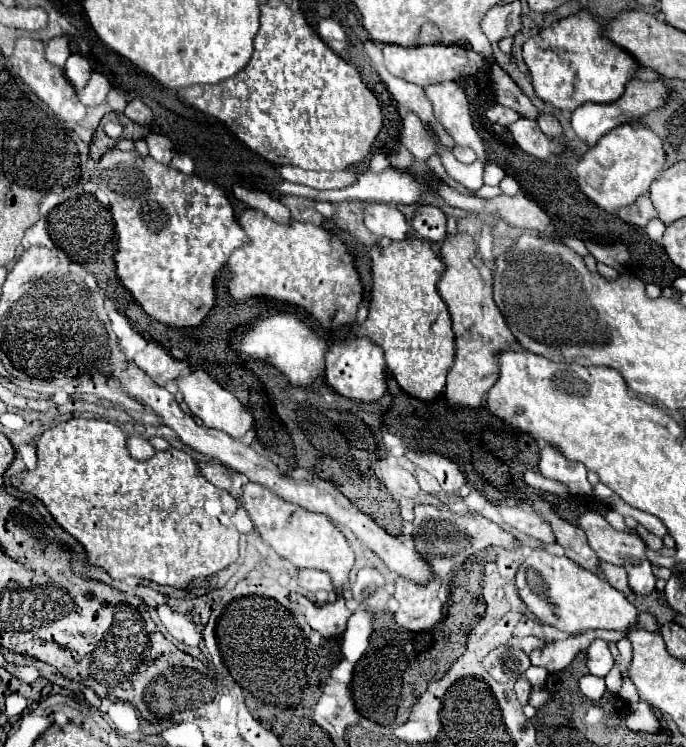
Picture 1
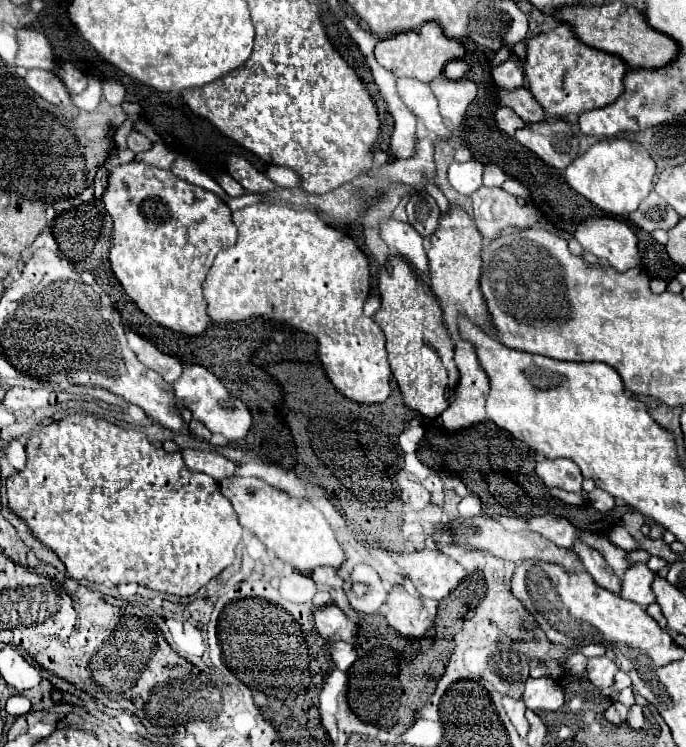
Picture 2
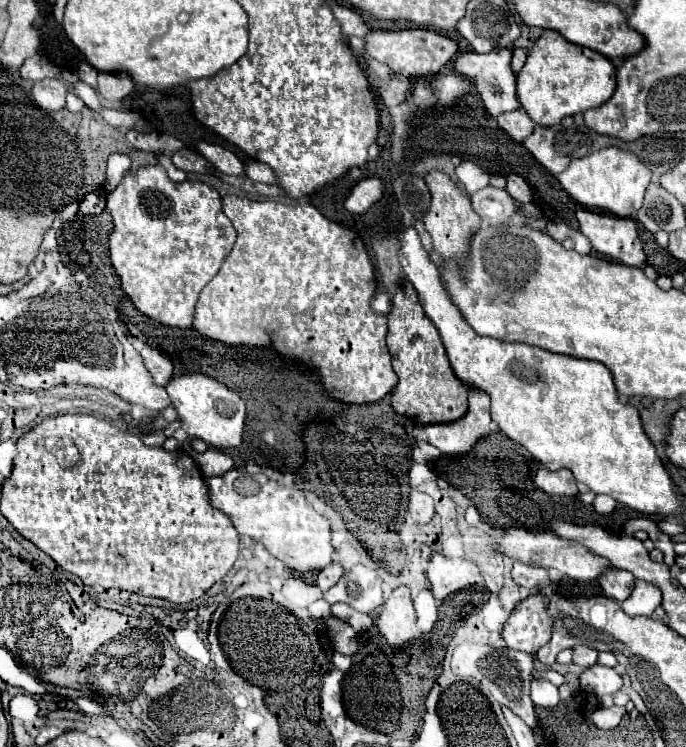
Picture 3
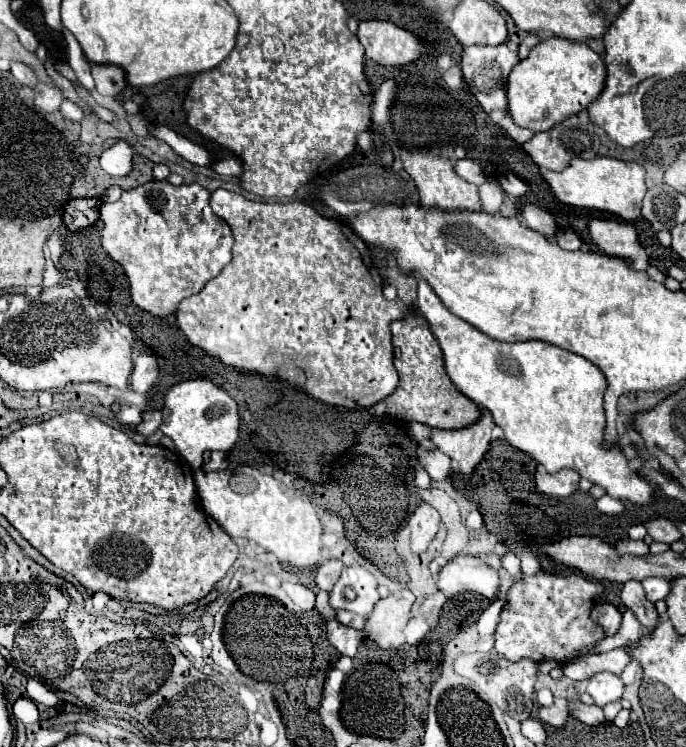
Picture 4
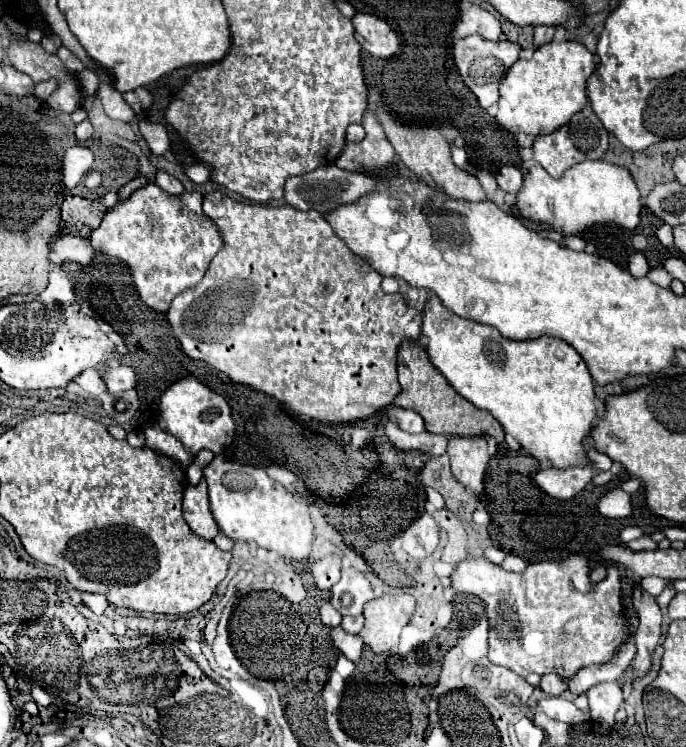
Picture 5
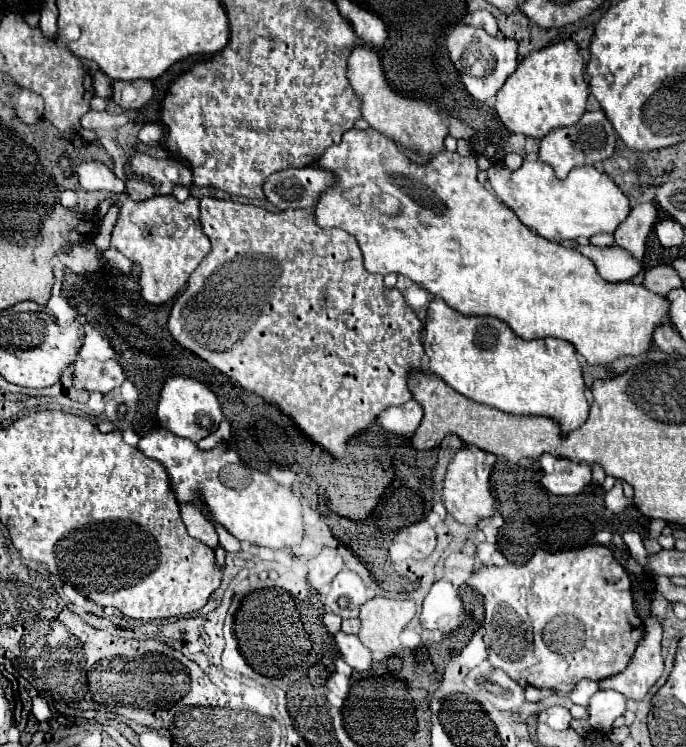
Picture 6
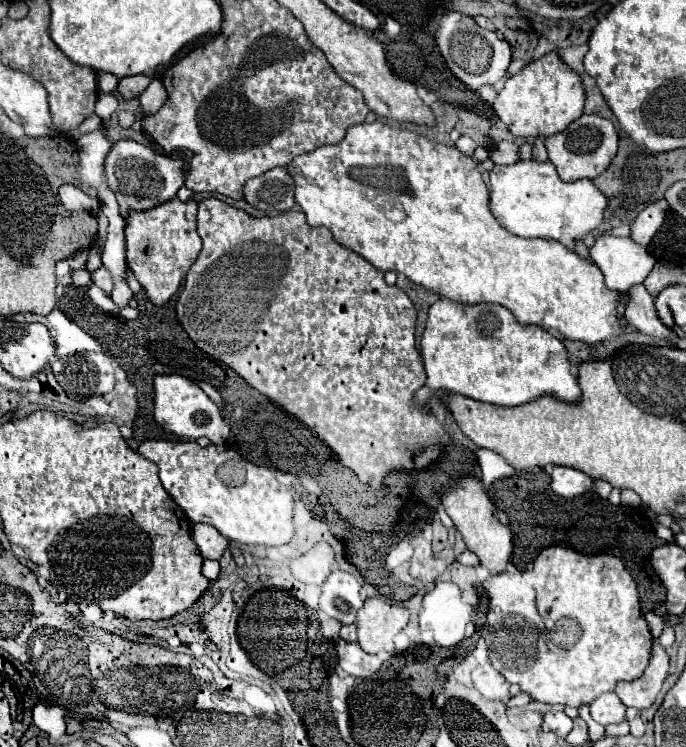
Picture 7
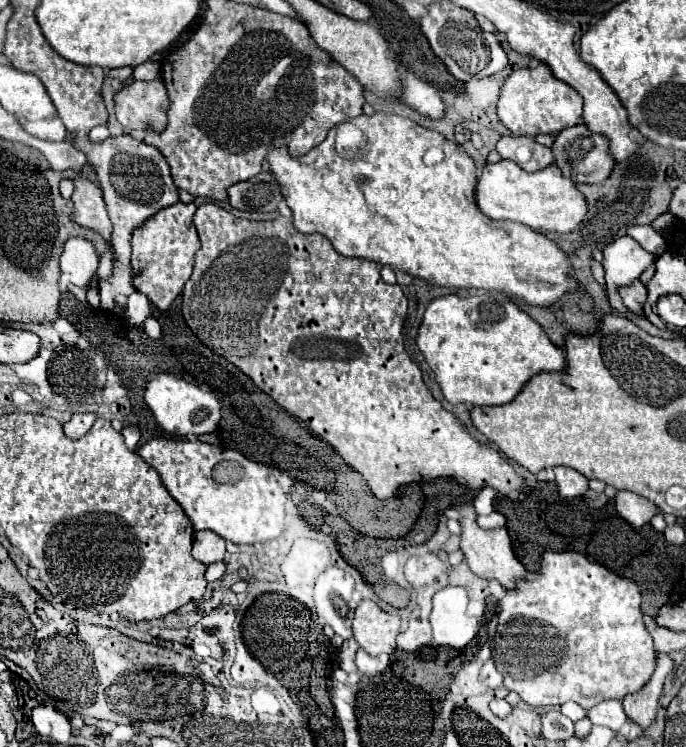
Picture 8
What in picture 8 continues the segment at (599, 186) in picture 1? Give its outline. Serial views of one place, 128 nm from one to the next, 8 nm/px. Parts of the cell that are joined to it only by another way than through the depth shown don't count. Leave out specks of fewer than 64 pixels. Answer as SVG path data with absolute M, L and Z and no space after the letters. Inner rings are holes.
M500 160L496 164L486 164L486 168L482 170L482 176L478 178L478 186L476 186L476 204L492 220L510 220L510 222L518 222L534 230L540 230L540 232L562 232L562 234L576 230L588 212L586 198L582 196L582 192L578 192L576 184L570 178L562 176L556 164L550 164L538 172L526 172L512 160Z

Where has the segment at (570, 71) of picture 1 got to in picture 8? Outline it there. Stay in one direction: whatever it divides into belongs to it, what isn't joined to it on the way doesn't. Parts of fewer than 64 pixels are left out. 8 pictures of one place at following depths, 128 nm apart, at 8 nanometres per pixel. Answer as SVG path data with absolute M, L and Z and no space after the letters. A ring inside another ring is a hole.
M544 64L538 68L520 68L514 70L500 92L498 100L498 118L514 136L536 136L536 134L554 134L564 128L578 124L582 116L582 96L574 88L554 80L554 74Z

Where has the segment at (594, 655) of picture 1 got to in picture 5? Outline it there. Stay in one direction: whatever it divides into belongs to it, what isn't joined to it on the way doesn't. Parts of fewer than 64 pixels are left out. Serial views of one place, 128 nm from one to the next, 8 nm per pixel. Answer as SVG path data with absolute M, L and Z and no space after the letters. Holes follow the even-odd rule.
M602 682L598 686L592 686L588 692L588 702L592 710L592 718L600 724L612 726L616 710L622 706L622 688L618 682Z

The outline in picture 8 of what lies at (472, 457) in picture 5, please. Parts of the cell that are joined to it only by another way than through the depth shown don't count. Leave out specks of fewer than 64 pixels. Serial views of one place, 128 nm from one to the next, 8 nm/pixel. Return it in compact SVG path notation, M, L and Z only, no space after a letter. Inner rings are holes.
M462 504L456 506L456 510L460 512L460 526L462 526L462 542L460 542L460 550L466 556L466 562L470 566L470 570L486 580L498 580L504 588L514 588L514 582L526 576L526 568L518 562L518 558L514 556L512 550L512 542L510 542L510 534L506 528L492 528L492 530L484 530L478 526L476 522L476 510L474 504Z

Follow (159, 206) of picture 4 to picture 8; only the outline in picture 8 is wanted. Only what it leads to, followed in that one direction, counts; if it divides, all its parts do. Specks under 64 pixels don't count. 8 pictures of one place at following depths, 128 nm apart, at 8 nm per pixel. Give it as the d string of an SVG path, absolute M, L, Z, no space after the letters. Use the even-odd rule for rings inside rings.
M178 202L170 208L164 208L162 212L156 212L154 216L150 216L150 220L146 220L146 224L134 228L132 232L134 286L142 294L146 294L158 310L168 310L168 306L182 292L186 280L192 274L194 254L200 248L200 240L192 222L194 212L196 204ZM158 282L162 282L162 290L154 286Z

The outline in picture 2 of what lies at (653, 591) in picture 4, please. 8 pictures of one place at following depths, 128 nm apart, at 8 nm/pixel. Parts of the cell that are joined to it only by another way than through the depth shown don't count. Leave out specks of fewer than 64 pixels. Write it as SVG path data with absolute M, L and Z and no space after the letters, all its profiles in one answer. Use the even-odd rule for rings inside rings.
M638 562L634 564L630 570L626 570L624 578L622 578L622 598L632 600L636 604L640 604L642 608L650 606L652 602L656 602L656 596L652 592L652 582L654 582L654 572Z

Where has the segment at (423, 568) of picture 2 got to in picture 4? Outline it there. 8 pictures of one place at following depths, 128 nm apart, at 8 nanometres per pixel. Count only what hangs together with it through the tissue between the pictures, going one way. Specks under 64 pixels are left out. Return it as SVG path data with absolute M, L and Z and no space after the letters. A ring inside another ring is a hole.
M460 556L450 560L438 574L440 592L454 597L462 592L476 592L492 598L499 589L499 576L484 560L474 556Z

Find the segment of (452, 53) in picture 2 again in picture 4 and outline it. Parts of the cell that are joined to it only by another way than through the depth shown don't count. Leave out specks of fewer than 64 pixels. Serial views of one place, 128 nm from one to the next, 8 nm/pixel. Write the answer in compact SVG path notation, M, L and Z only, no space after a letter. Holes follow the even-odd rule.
M360 22L358 40L366 50L366 58L382 66L406 66L428 52L424 40L390 22Z

